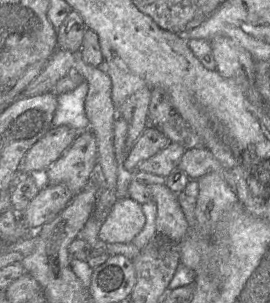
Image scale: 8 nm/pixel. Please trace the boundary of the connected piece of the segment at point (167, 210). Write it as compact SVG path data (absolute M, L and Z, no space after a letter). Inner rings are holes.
M135 179L129 184L128 191L128 197L141 205L150 202L156 204L156 236L163 236L170 242L180 245L189 234L189 223L178 195L165 184L145 186Z

